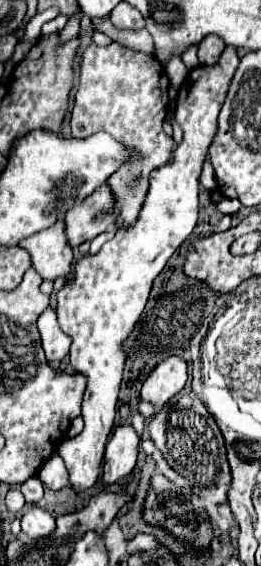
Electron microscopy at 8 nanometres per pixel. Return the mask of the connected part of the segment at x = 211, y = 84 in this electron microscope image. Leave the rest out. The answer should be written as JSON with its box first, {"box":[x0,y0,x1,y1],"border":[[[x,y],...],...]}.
{"box":[56,46,238,492],"border":[[[226,46],[214,66],[196,66],[190,70],[192,74],[186,76],[176,98],[176,122],[182,126],[184,138],[176,146],[170,162],[150,174],[150,188],[136,222],[118,230],[118,234],[106,242],[98,254],[86,254],[76,260],[72,278],[56,292],[60,328],[72,338],[70,364],[76,372],[88,378],[82,402],[84,430],[76,438],[58,446],[58,454],[66,464],[74,492],[92,488],[100,476],[104,446],[114,426],[116,400],[122,382],[122,342],[126,340],[126,334],[130,334],[130,328],[138,322],[154,278],[162,272],[170,256],[196,226],[200,172],[206,162],[208,148],[218,132],[218,114],[238,64],[238,50],[234,46]]]}

